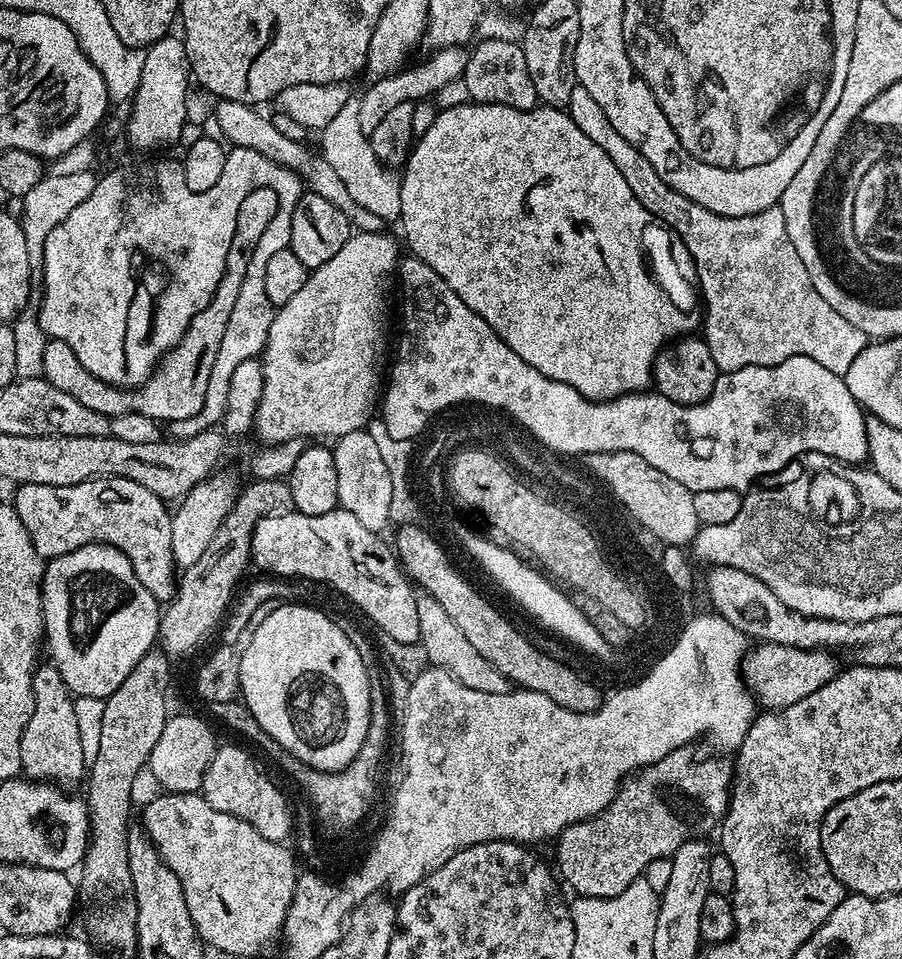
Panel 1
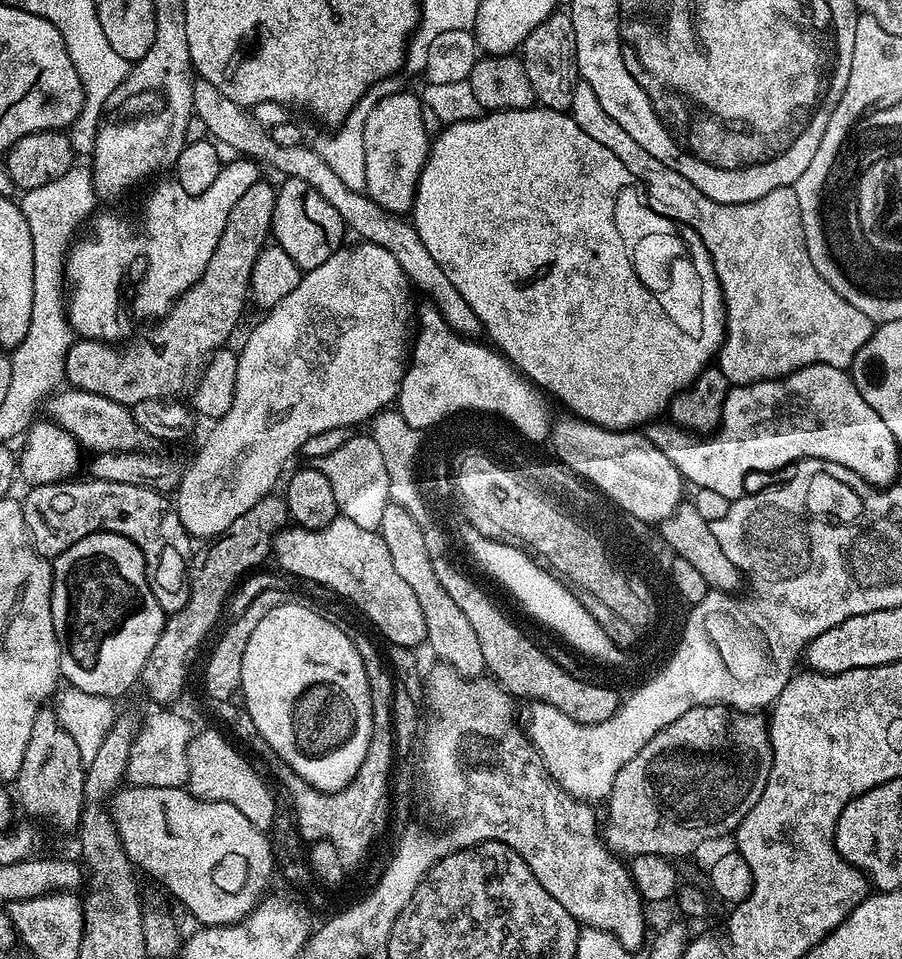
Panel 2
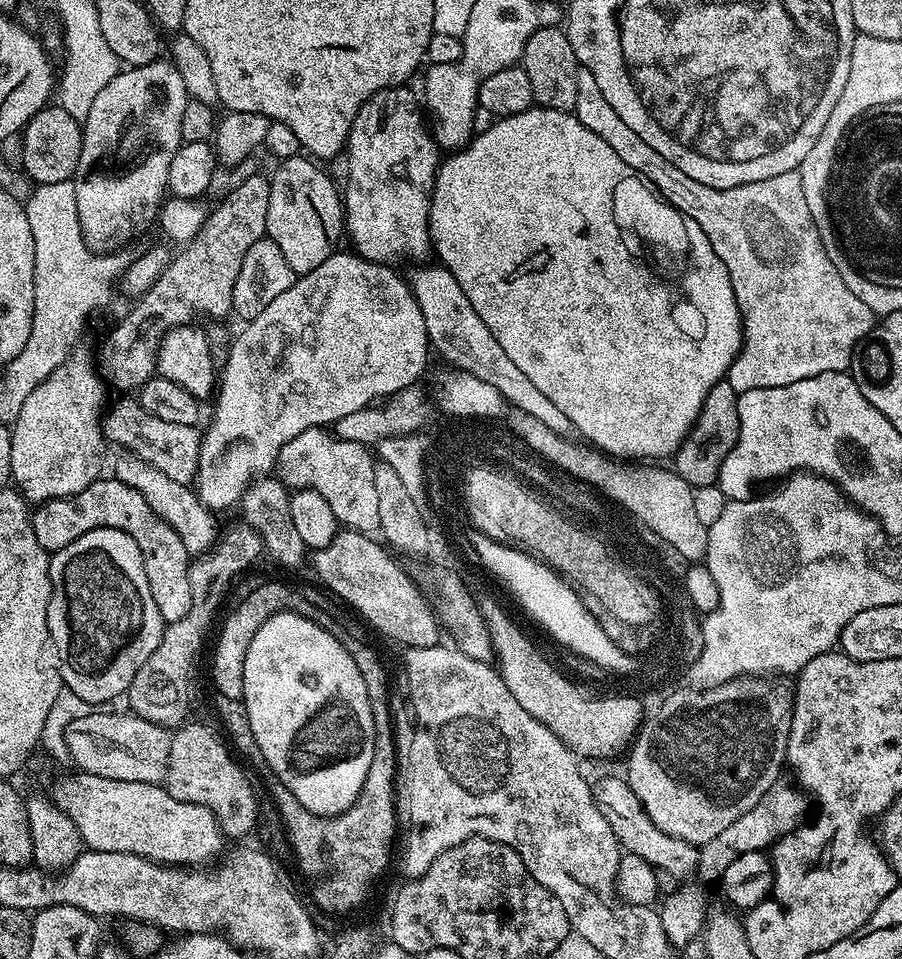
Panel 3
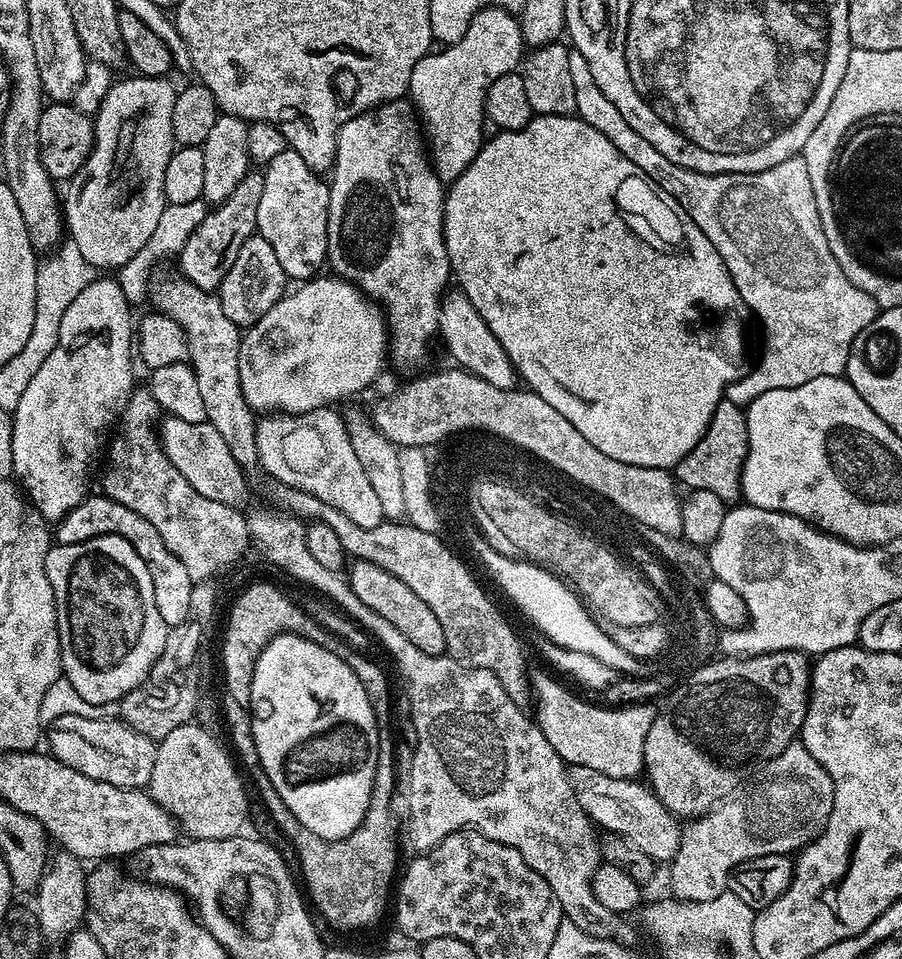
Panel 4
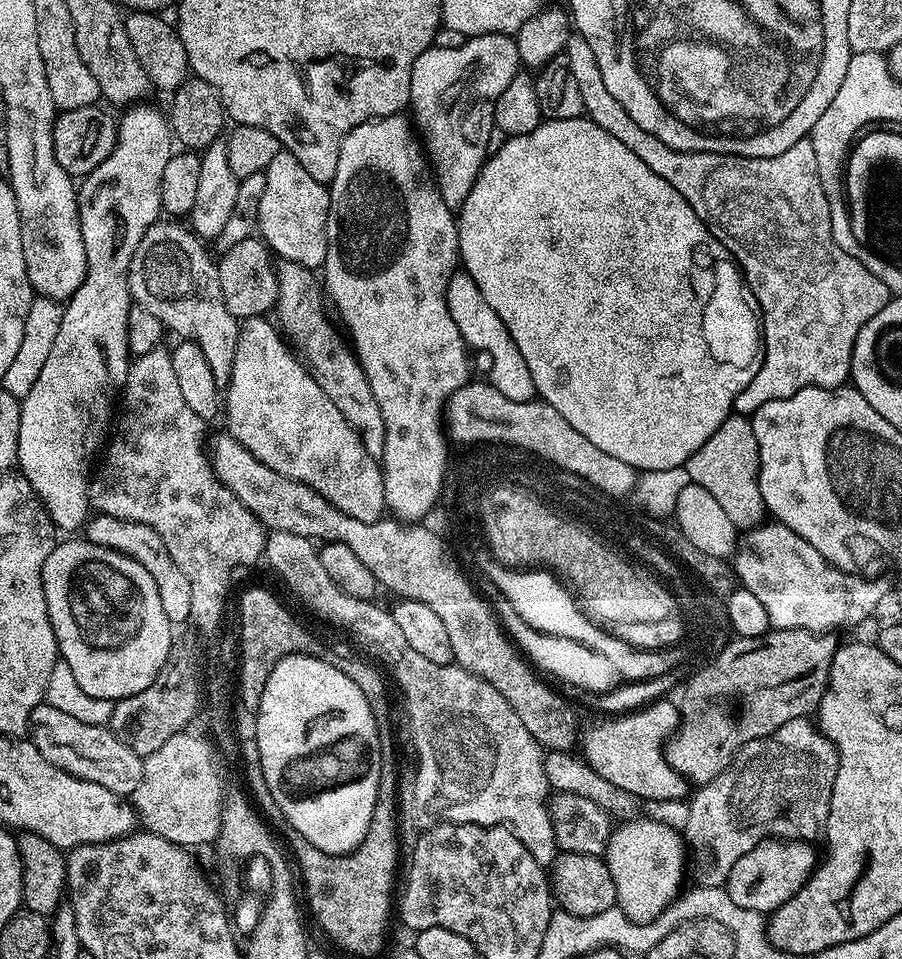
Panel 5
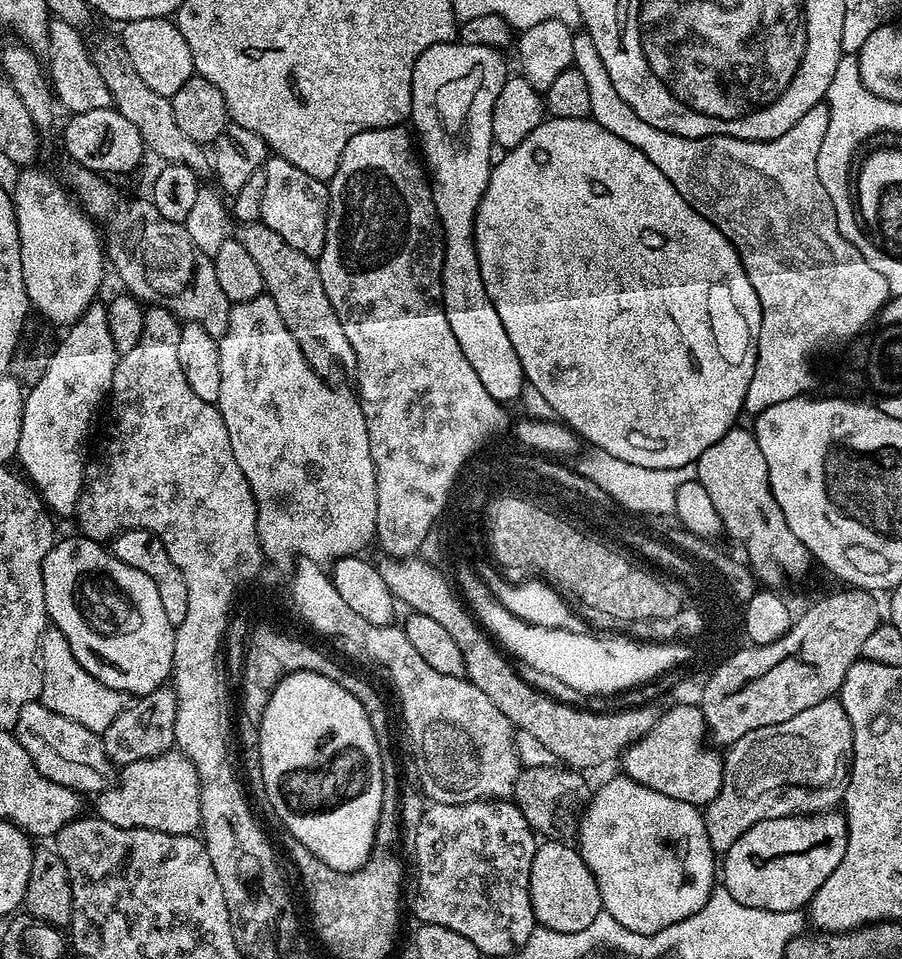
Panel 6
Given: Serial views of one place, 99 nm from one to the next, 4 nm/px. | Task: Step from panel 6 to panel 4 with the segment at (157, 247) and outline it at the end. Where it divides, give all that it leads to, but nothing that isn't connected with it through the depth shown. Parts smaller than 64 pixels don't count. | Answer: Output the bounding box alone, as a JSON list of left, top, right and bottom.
[150,278,256,466]

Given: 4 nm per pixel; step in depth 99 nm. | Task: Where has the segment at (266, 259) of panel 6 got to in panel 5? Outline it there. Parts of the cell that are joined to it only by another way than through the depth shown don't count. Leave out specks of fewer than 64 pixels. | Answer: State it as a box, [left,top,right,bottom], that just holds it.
[274,260,386,458]

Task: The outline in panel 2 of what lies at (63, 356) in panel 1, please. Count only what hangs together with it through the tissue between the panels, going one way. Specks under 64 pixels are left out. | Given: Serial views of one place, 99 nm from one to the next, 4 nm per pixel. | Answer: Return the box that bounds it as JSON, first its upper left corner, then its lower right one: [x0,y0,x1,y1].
[64,178,277,406]

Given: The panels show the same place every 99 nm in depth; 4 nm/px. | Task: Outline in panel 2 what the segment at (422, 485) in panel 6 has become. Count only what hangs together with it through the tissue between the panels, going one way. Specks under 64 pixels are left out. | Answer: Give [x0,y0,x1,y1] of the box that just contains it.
[362,91,430,214]

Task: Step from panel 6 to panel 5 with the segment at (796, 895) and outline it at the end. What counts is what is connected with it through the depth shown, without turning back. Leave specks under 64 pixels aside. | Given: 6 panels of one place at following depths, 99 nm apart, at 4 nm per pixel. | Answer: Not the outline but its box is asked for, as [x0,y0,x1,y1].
[726,838,818,914]

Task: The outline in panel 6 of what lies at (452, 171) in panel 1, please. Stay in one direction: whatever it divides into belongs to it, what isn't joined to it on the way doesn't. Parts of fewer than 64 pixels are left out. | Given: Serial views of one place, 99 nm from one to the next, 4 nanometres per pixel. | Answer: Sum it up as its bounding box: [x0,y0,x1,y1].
[476,118,762,468]

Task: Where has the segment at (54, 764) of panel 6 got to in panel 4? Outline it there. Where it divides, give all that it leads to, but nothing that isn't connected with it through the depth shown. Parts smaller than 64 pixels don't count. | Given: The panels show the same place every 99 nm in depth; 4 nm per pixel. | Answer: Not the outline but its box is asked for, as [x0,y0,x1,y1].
[46,714,157,789]

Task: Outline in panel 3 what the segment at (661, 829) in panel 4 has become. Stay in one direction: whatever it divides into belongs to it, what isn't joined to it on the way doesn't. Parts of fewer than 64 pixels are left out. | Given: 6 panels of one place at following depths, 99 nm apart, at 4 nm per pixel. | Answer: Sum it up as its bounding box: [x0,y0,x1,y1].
[591,776,700,882]

